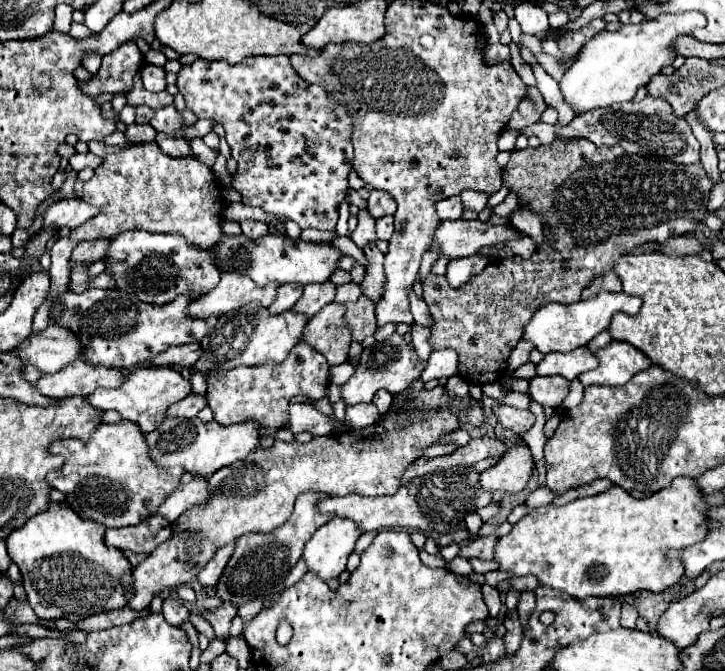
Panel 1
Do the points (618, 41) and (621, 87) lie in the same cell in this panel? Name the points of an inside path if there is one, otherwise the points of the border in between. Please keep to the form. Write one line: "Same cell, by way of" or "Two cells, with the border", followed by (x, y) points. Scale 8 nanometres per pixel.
Same cell, by way of (615, 73)

